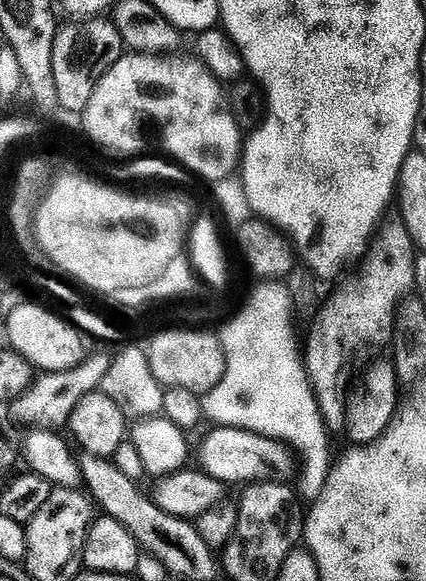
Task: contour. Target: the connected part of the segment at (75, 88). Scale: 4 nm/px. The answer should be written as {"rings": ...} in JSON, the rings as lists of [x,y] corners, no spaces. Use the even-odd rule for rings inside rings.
{"rings":[[[86,16],[81,20],[66,20],[59,25],[56,40],[52,44],[52,72],[56,76],[56,92],[60,92],[63,111],[81,115],[92,100],[98,82],[122,59],[124,47],[120,32],[116,32],[113,21],[106,16]]]}

